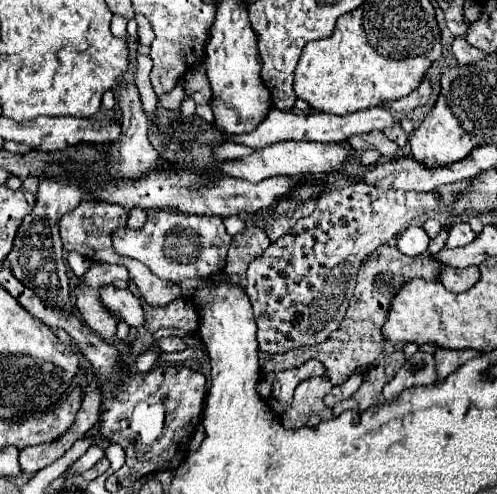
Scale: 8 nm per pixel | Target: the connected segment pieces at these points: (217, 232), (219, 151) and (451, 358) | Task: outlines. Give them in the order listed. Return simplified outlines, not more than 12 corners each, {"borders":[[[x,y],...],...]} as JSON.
{"borders":[[[148,214],[112,248],[158,278],[222,272],[232,236],[216,216]],[[226,142],[214,150],[216,160],[236,160],[254,152],[236,142]],[[478,350],[434,352],[438,380],[444,380],[466,360],[480,356]]]}

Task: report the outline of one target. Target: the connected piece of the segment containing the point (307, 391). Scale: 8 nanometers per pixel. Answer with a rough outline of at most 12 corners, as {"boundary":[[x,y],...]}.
{"boundary":[[304,380],[284,410],[284,428],[318,426],[332,418],[324,396],[332,382]]}

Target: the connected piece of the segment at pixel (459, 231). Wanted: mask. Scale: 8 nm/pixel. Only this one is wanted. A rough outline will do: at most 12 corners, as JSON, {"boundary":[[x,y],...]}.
{"boundary":[[466,222],[452,226],[446,246],[466,246],[476,234]]}

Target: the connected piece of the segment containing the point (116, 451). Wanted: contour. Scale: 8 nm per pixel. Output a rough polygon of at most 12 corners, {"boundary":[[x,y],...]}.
{"boundary":[[118,444],[106,448],[110,474],[124,464],[124,450]]}

